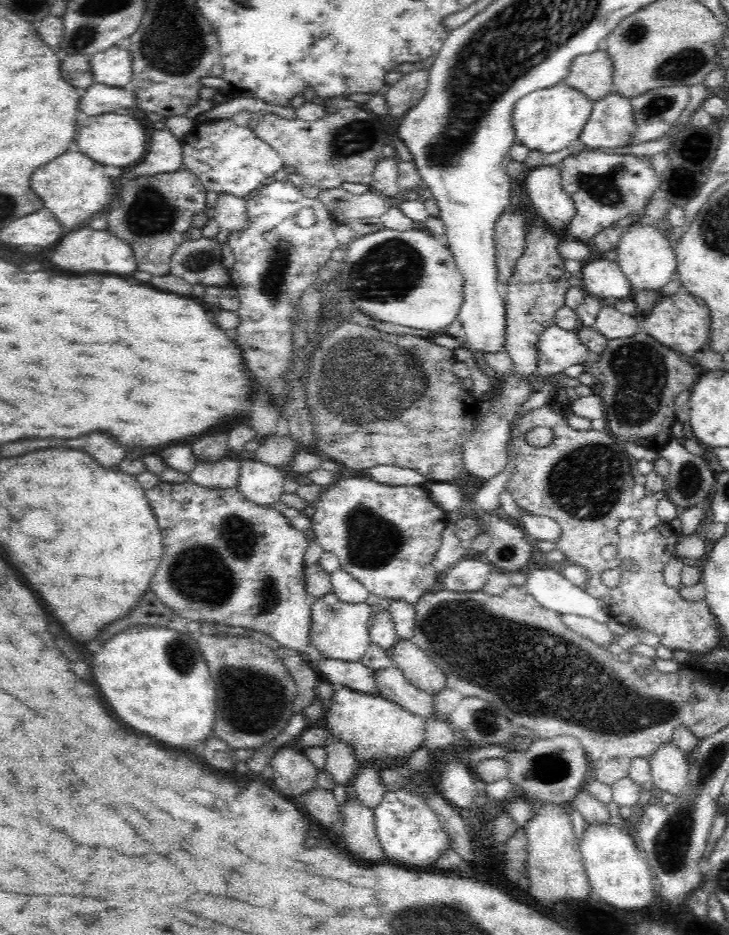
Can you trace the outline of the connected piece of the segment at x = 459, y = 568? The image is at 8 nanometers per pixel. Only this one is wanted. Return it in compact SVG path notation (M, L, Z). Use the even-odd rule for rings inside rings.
M462 560L454 564L444 578L444 588L450 591L478 592L486 585L494 568L480 560Z

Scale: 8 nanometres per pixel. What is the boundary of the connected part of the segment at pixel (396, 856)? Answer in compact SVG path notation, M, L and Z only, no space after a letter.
M403 788L395 791L387 791L380 803L374 809L374 816L376 821L376 833L379 837L382 849L384 849L384 856L396 864L404 864L410 868L426 868L428 864L436 862L438 857L451 846L450 838L446 829L440 824L438 815L429 807L428 802L423 796L408 792Z

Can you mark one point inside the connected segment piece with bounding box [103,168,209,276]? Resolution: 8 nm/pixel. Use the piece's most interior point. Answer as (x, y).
(155, 213)

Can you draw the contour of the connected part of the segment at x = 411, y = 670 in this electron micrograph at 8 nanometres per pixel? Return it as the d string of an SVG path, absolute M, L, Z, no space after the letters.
M398 639L389 651L390 658L410 684L430 695L447 687L440 667L412 640Z

